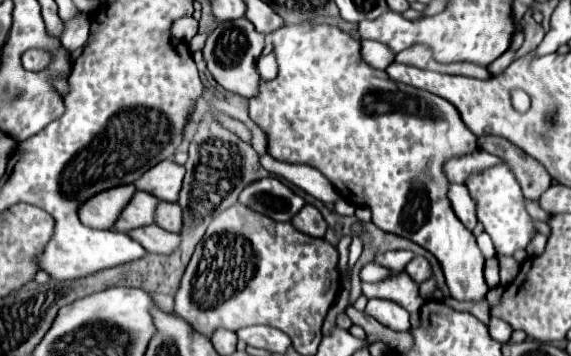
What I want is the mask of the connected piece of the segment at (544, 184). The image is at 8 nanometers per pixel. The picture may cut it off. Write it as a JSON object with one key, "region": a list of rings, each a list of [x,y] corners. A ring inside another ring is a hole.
{"region":[[[483,135],[477,137],[477,145],[489,151],[491,155],[501,157],[505,163],[509,163],[511,171],[515,173],[515,179],[523,189],[525,199],[539,201],[539,197],[551,187],[551,177],[549,173],[545,173],[545,167],[541,167],[537,159],[525,155],[525,151],[521,151],[507,139],[497,135]]]}

